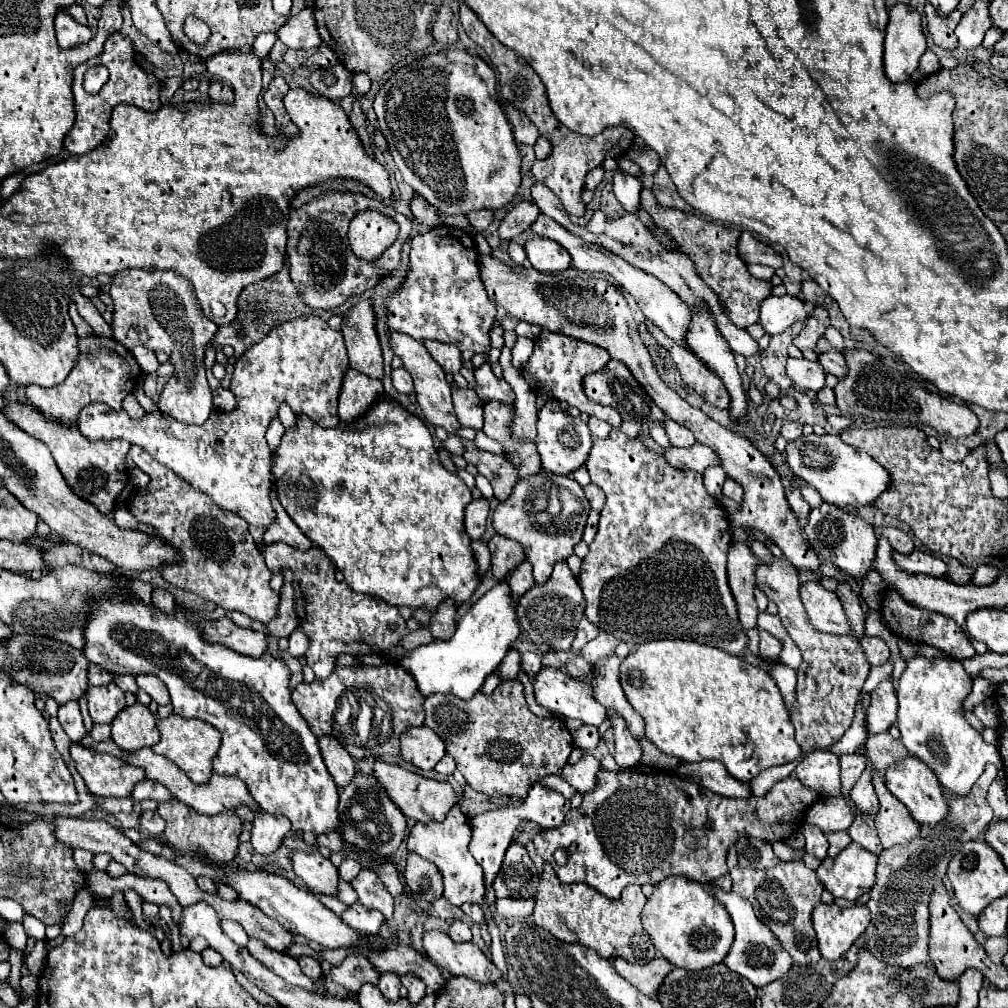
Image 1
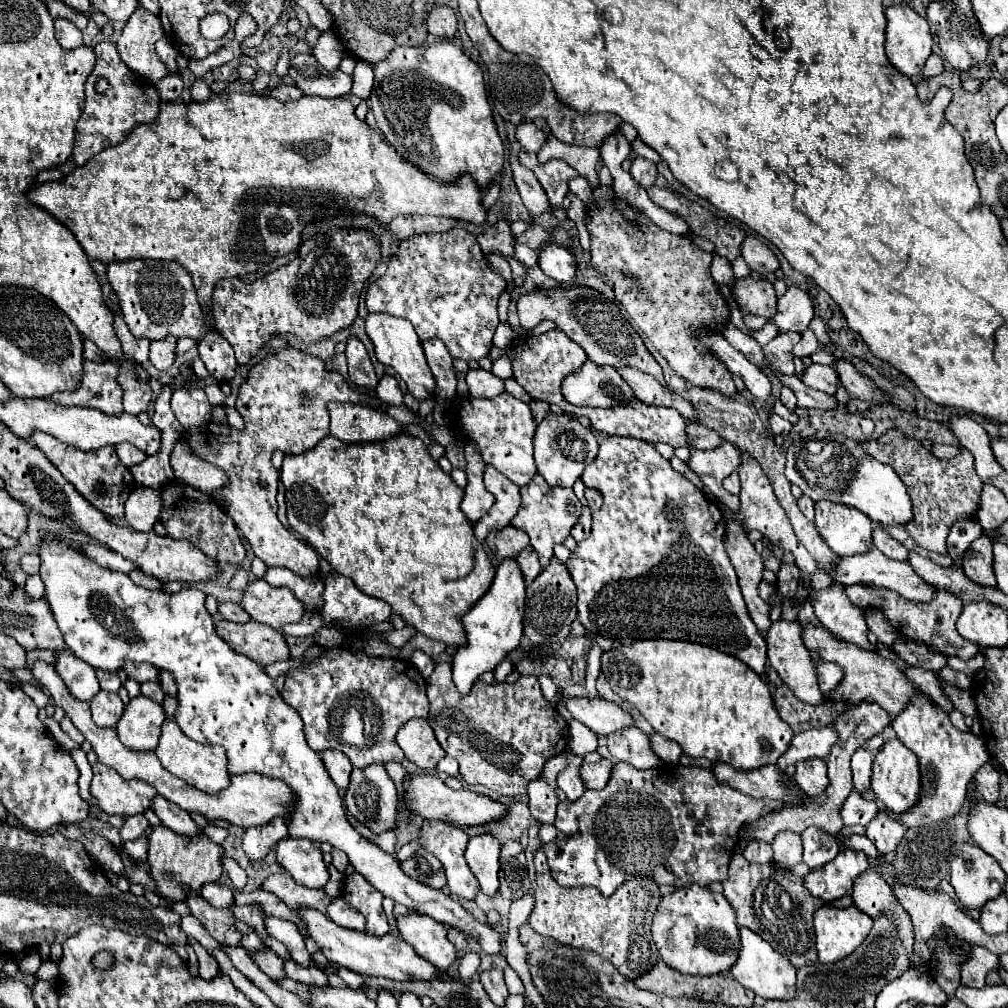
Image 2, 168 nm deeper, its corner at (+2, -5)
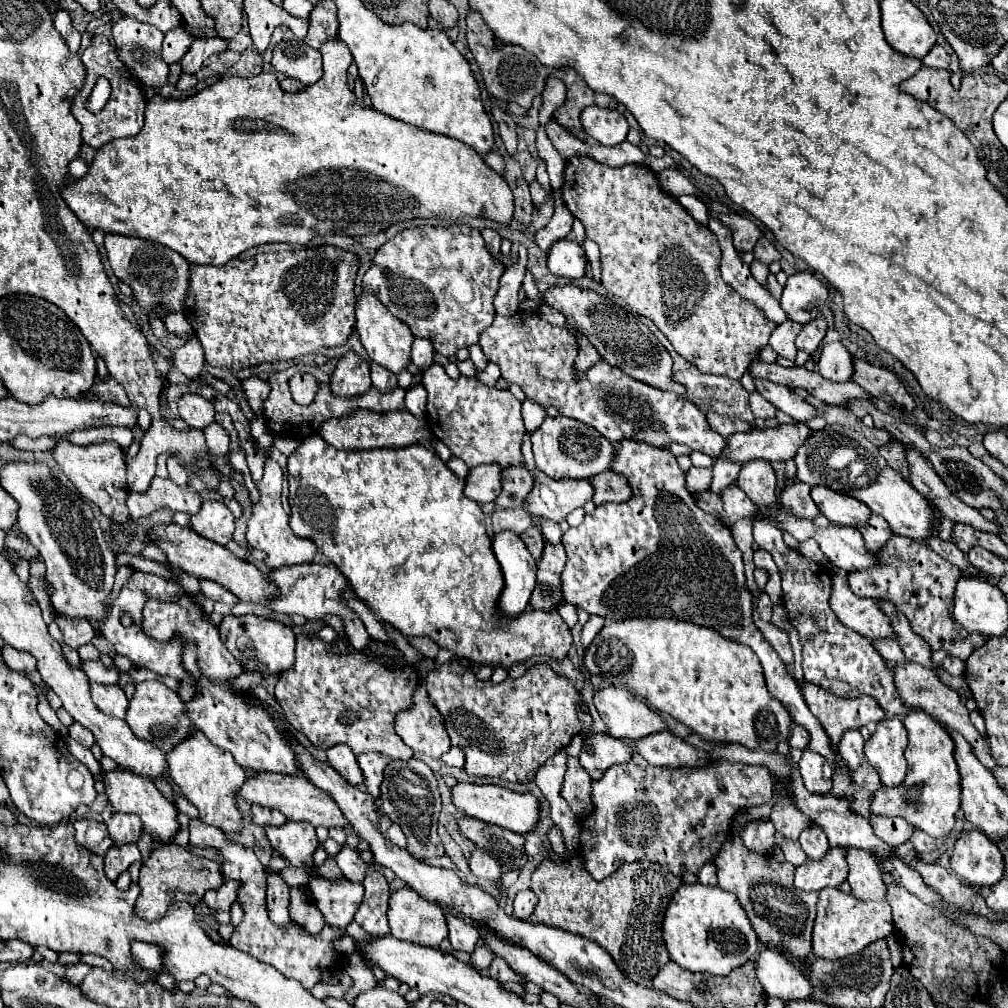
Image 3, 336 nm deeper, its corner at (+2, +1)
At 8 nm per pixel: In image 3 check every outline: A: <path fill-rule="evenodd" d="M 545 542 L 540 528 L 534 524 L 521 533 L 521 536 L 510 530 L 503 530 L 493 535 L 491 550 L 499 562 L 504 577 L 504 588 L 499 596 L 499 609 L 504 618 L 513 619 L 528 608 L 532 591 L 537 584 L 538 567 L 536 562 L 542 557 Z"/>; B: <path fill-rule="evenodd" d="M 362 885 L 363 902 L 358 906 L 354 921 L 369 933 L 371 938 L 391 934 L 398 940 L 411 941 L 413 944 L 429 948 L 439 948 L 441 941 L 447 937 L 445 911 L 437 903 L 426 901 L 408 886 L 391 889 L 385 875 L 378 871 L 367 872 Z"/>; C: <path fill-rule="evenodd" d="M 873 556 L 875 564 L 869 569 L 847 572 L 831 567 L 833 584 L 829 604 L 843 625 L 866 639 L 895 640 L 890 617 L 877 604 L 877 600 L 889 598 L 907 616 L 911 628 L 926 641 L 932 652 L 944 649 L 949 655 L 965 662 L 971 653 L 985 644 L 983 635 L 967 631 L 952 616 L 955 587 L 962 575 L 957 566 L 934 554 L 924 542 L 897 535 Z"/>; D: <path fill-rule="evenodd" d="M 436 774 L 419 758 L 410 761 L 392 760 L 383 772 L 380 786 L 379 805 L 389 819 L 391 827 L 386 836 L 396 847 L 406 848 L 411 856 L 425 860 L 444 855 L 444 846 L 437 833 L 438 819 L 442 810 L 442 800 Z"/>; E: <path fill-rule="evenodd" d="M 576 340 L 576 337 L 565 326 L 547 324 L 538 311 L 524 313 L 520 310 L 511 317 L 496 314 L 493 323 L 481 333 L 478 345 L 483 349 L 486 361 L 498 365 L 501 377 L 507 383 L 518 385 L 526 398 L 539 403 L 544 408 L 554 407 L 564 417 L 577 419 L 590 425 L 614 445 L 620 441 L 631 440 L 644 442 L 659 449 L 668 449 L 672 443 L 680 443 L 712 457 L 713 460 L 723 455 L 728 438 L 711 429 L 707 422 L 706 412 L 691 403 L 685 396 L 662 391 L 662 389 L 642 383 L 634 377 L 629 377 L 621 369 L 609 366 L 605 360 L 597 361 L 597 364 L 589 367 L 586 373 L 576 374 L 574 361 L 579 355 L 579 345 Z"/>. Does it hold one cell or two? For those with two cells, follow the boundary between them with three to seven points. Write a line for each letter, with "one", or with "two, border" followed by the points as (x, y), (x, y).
A: two, border (521, 536), (520, 538), (525, 547), (536, 560)
B: two, border (391, 889), (385, 909), (390, 933)
C: two, border (848, 572), (847, 581), (849, 587), (858, 596), (869, 596), (876, 600)
D: two, border (392, 823), (395, 822), (400, 827), (406, 841), (406, 847)
E: one

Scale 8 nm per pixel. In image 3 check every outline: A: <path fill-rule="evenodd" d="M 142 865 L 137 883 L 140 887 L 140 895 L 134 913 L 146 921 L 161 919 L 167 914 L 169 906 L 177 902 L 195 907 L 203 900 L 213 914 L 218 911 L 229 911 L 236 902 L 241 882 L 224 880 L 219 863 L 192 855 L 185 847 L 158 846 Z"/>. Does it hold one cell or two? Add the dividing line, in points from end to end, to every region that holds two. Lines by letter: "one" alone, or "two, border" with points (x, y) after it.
A: two, border (224, 880), (218, 888), (209, 889), (202, 899)

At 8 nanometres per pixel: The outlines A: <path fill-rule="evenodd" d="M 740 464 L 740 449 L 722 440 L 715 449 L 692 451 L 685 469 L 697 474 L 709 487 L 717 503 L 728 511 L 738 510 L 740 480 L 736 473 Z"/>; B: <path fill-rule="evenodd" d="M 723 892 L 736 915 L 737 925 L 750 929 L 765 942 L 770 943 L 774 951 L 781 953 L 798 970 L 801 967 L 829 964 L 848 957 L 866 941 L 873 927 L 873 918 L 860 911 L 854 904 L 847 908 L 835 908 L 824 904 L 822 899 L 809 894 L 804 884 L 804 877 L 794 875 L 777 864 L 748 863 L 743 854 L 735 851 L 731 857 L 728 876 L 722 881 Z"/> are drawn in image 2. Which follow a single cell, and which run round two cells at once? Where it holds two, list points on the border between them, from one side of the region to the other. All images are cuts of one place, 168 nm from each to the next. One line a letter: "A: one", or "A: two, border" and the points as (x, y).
A: two, border (735, 472), (731, 472), (721, 482), (721, 485), (727, 491), (737, 496)
B: two, border (824, 904), (812, 915), (815, 949), (819, 962)

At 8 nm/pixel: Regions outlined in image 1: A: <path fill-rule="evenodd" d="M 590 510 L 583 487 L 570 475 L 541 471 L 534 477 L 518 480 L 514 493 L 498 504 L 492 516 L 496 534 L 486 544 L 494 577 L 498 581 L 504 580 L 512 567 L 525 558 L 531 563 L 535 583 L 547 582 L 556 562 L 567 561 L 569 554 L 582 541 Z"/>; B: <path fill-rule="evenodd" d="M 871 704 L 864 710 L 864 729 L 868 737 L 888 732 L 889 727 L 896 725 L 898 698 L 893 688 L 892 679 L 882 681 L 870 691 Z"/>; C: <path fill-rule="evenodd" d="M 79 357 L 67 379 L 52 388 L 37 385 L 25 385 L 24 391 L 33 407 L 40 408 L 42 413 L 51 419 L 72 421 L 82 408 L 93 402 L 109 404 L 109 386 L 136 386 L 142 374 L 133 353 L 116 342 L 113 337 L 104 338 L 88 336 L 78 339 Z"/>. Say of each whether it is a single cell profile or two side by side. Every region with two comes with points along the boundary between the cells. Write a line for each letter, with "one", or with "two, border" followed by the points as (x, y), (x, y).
A: two, border (496, 534), (499, 533), (515, 539), (522, 546), (525, 557)
B: one
C: one

